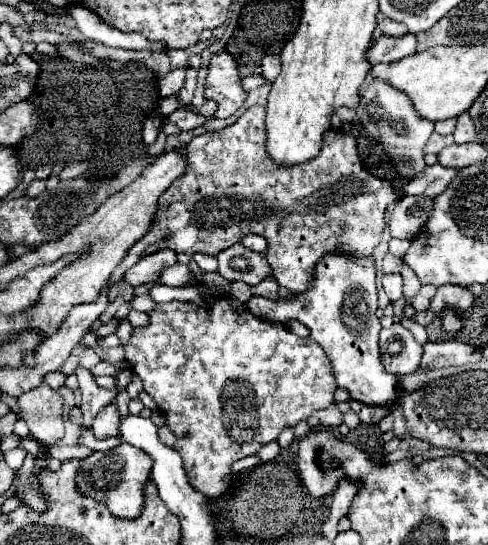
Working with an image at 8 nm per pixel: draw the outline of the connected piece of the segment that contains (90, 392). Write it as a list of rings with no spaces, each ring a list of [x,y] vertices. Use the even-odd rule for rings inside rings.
[[[82,366],[76,368],[74,374],[78,376],[78,382],[82,384],[82,388],[80,388],[80,392],[82,392],[80,408],[84,408],[84,426],[90,428],[94,418],[96,418],[96,414],[114,400],[116,390],[102,390],[102,388],[98,388],[94,378],[90,376],[90,372],[84,370]]]

